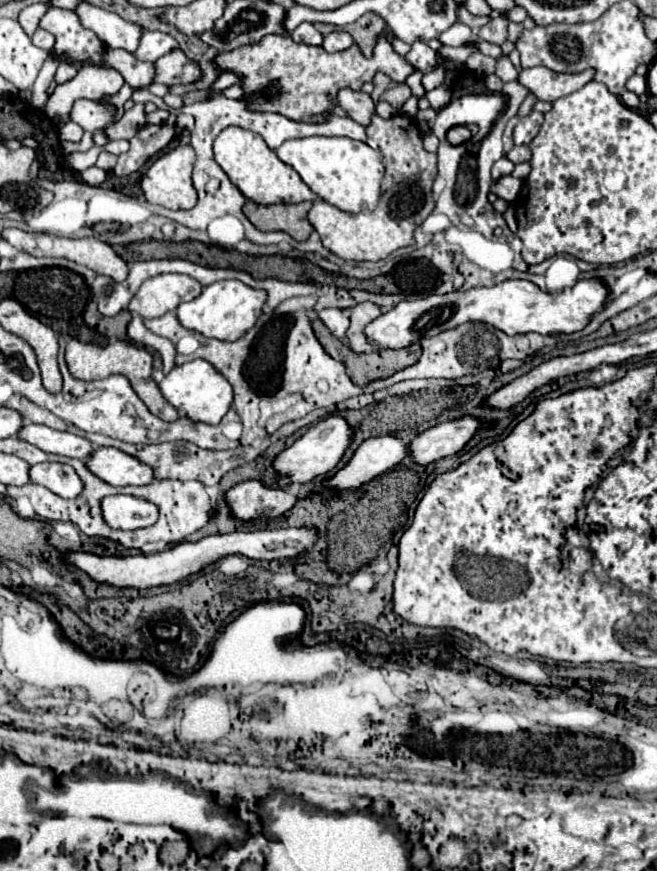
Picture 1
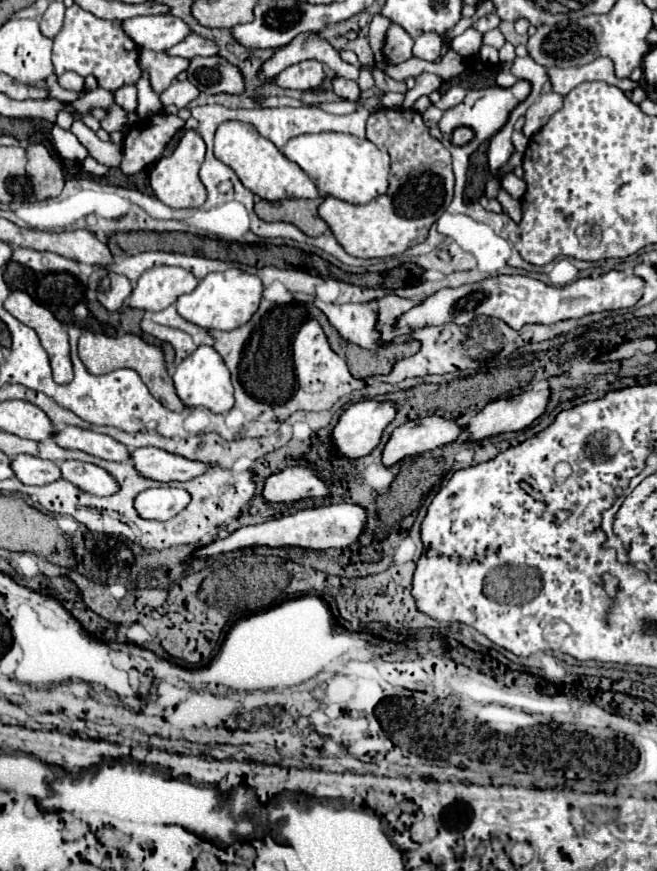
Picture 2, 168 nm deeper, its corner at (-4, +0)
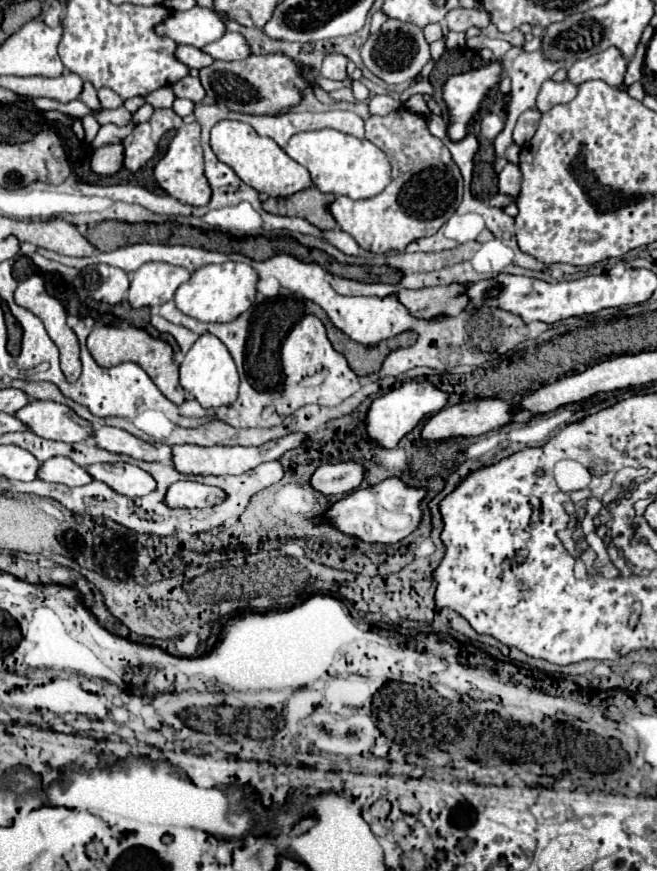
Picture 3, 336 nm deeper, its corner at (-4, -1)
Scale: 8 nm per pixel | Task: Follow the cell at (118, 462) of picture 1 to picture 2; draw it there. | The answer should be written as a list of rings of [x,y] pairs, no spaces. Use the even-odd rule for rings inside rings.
[[[157,447],[135,449],[131,451],[129,461],[133,463],[133,467],[141,477],[159,483],[189,481],[207,471],[207,465],[201,465],[199,461],[189,461],[185,457],[165,453],[163,449]]]

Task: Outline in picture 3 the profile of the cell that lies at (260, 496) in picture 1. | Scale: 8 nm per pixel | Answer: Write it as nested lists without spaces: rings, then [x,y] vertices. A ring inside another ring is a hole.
[[[357,462],[325,464],[311,476],[311,486],[321,494],[347,494],[361,486],[365,466]]]

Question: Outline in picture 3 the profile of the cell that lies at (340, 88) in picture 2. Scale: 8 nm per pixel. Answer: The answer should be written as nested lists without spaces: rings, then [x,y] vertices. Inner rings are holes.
[[[327,54],[321,66],[321,76],[323,78],[331,78],[331,80],[343,80],[347,76],[345,66],[347,66],[349,58],[343,54]]]

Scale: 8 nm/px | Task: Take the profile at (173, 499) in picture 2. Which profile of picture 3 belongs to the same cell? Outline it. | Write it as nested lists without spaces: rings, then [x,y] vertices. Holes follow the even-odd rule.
[[[175,482],[167,492],[167,502],[173,508],[207,508],[221,504],[227,494],[217,486],[201,482]]]

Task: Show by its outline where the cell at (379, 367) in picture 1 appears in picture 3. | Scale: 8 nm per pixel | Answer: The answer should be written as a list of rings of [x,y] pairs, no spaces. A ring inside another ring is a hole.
[[[305,302],[305,314],[315,314],[325,324],[327,336],[329,336],[333,348],[339,350],[347,358],[351,370],[357,376],[367,376],[367,374],[377,372],[389,352],[393,352],[397,348],[413,346],[415,340],[417,340],[417,332],[407,330],[407,332],[401,332],[401,334],[397,334],[393,338],[387,338],[385,342],[379,342],[375,346],[361,346],[359,342],[353,342],[337,326],[333,326],[333,322],[329,322],[327,314],[315,302]]]

